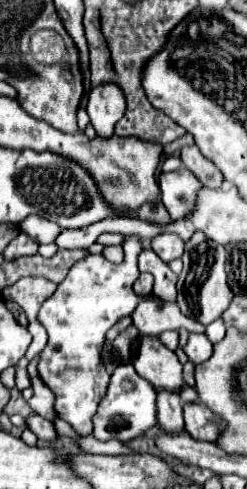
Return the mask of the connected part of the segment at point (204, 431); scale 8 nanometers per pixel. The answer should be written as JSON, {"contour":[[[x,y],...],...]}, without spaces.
{"contour":[[[185,405],[183,417],[185,431],[197,441],[217,443],[217,437],[221,437],[221,429],[225,429],[225,421],[221,421],[221,417],[217,417],[203,405]]]}

